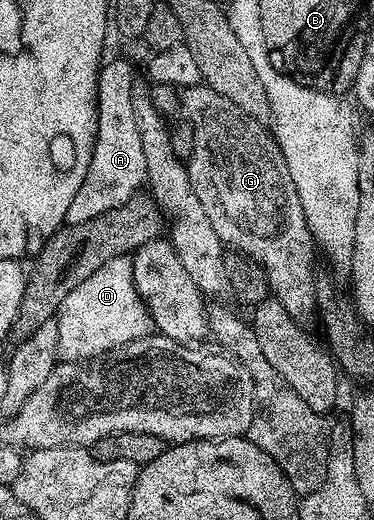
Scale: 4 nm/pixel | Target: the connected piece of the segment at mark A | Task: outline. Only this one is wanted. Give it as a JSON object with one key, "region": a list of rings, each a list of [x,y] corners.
{"region":[[[114,58],[105,63],[100,71],[101,77],[114,78],[110,83],[98,88],[98,127],[92,160],[88,164],[88,176],[84,176],[84,184],[80,184],[80,192],[72,200],[68,208],[66,222],[69,225],[84,224],[104,212],[119,210],[124,203],[143,189],[146,181],[146,165],[144,164],[144,144],[140,144],[140,128],[136,128],[136,116],[132,112],[130,90],[118,78],[130,78],[134,70],[126,58]]]}

